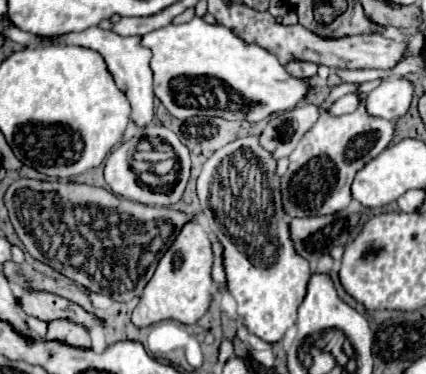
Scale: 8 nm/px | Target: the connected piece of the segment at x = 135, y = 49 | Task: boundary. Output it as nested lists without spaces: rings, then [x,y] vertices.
[[[90,26],[82,32],[66,32],[56,36],[42,36],[42,42],[52,44],[76,44],[90,50],[96,50],[102,54],[110,74],[114,76],[114,82],[122,92],[126,92],[130,104],[132,104],[132,118],[138,128],[144,128],[154,118],[154,90],[152,90],[152,70],[150,70],[150,58],[152,52],[142,46],[142,36],[120,36],[112,30],[102,30],[100,26]]]

